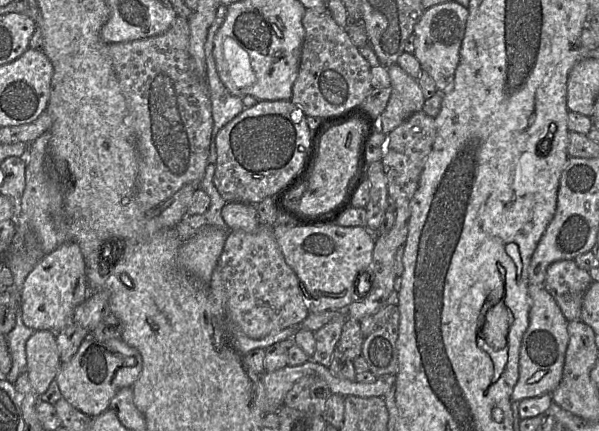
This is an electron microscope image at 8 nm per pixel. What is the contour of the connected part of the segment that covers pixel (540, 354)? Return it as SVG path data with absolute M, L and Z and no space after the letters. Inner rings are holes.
M529 284L530 300L529 325L525 331L519 353L519 379L513 389L511 399L520 402L523 399L551 394L558 387L565 364L568 346L568 321L555 299L544 288Z

